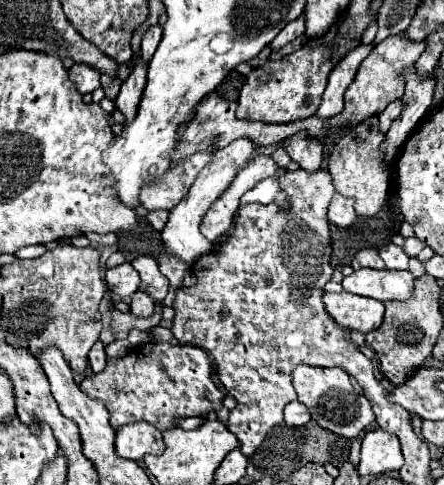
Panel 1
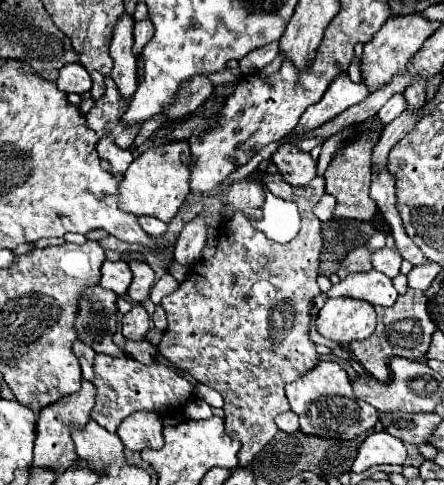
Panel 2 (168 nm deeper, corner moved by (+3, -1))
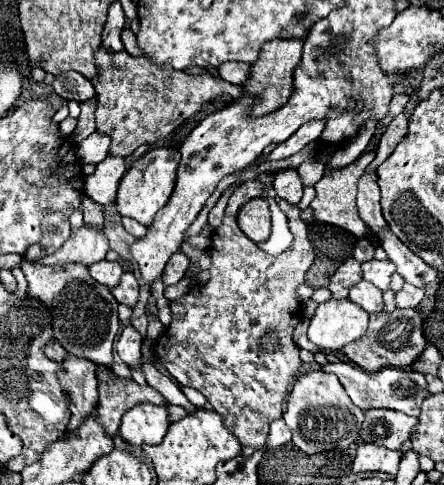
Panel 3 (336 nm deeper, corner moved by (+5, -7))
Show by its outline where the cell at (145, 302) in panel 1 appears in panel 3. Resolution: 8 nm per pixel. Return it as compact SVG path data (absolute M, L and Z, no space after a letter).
M128 324L128 326L122 330L122 334L120 334L118 342L116 342L116 352L120 354L120 358L122 358L130 368L138 368L140 362L142 362L142 360L140 360L140 358L142 358L142 352L140 352L142 340L144 340L144 336L142 336L132 324Z

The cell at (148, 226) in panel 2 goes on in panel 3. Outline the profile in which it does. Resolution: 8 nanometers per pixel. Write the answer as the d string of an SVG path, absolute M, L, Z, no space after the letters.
M122 218L122 226L126 228L126 232L130 232L130 234L132 234L132 236L136 236L136 238L146 236L146 232L148 232L148 228L146 228L146 226L138 224L138 222L136 222L136 220L132 220L132 218Z

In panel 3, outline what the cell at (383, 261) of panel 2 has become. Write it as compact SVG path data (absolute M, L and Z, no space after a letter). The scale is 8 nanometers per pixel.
M370 260L362 264L362 274L364 280L372 282L374 286L378 286L380 290L388 290L390 288L390 276L394 274L394 264L390 260Z

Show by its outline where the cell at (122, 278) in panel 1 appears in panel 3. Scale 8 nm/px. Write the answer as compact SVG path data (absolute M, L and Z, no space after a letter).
M108 260L92 264L92 268L88 268L88 270L96 282L100 282L108 288L114 288L120 282L120 276L124 274L124 270L118 262L108 262Z

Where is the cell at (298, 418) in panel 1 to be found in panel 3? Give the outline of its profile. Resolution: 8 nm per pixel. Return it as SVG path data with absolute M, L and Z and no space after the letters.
M274 420L270 424L270 436L268 436L268 448L278 448L284 446L292 440L290 428L284 424L284 420Z

